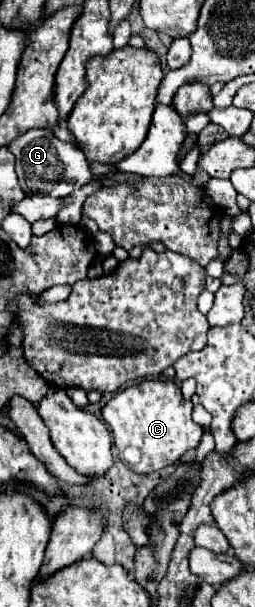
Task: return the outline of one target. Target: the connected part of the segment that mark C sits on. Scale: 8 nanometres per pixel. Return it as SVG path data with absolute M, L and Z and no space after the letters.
M143 381L113 395L103 407L101 417L111 427L119 459L135 473L151 473L169 467L201 441L203 429L191 419L193 403L181 397L173 381Z

